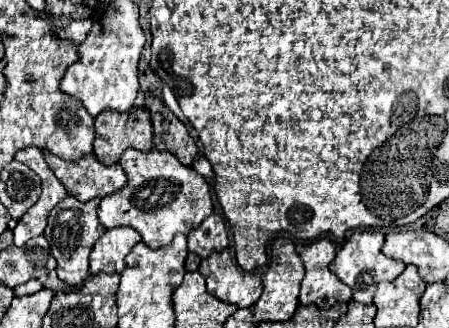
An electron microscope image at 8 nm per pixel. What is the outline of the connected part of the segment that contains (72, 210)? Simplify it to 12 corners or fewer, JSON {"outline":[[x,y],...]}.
{"outline":[[61,201],[45,237],[57,275],[79,287],[89,253],[105,233],[99,201]]}

